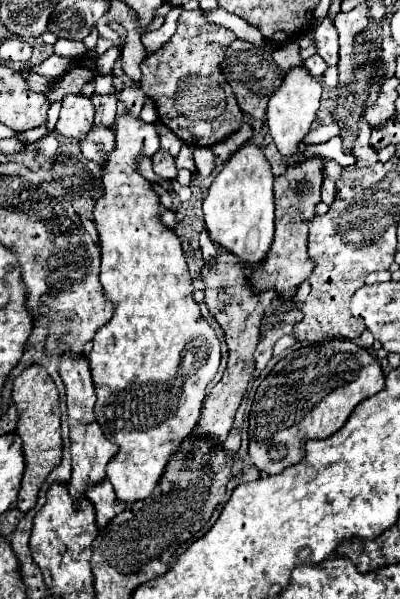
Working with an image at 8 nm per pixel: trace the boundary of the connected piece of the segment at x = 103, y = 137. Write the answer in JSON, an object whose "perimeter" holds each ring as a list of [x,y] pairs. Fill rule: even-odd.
{"perimeter":[[[93,123],[91,131],[87,133],[87,137],[83,137],[79,141],[83,155],[93,161],[93,163],[103,163],[105,157],[111,153],[111,149],[115,147],[115,135],[109,127],[99,127],[97,123]]]}

